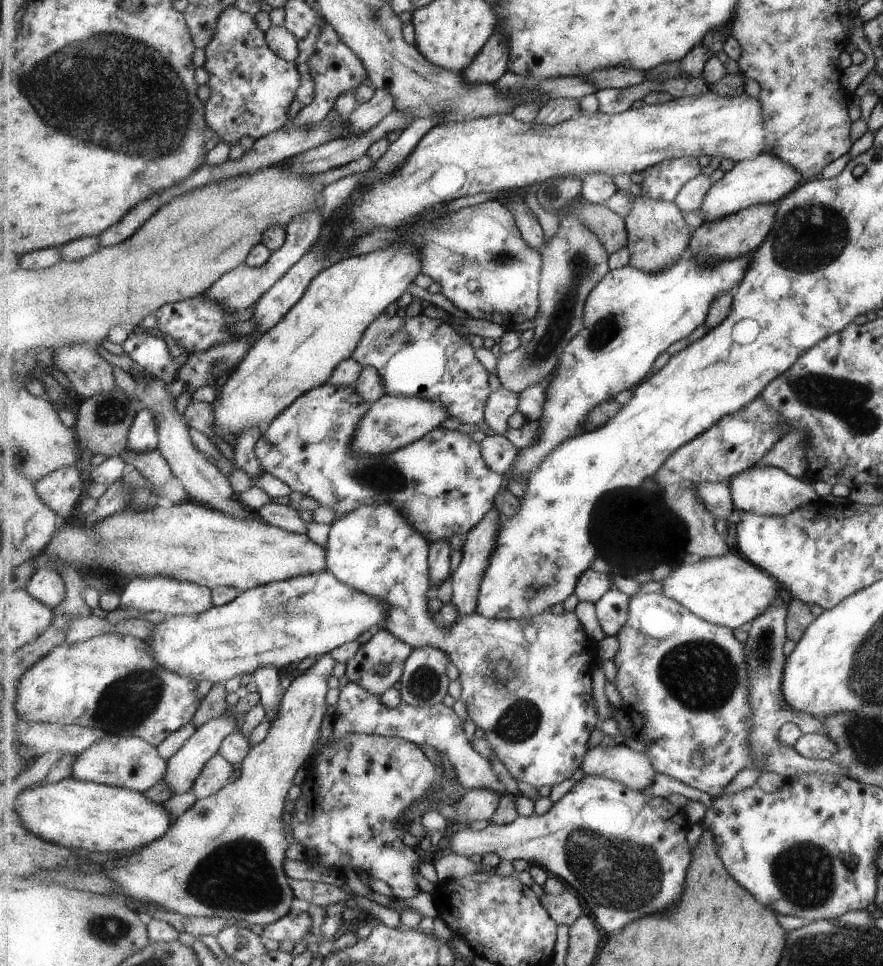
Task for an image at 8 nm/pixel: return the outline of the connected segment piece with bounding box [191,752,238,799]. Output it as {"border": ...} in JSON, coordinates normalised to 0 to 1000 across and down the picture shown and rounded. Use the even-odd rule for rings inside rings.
{"border":[[[249,778],[239,784],[239,787],[230,794],[229,800],[223,804],[216,820],[223,827],[231,827],[248,820],[260,810],[265,800],[264,791]]]}

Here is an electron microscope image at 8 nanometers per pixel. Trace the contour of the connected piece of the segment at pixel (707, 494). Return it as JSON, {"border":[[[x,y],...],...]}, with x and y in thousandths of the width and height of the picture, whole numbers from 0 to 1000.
{"border":[[[796,498],[783,499],[783,502],[790,509],[792,518],[801,523],[812,537],[826,536],[826,532],[834,527],[826,500]]]}

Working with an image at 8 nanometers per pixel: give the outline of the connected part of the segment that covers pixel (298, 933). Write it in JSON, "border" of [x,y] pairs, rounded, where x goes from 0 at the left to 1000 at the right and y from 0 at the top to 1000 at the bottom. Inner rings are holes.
{"border":[[[331,941],[325,948],[299,960],[296,969],[299,976],[304,973],[317,976],[328,973],[337,976],[351,967],[352,961],[354,961],[352,945]]]}

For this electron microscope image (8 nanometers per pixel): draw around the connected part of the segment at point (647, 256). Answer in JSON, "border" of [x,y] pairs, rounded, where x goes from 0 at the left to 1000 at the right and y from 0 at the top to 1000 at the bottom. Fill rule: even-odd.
{"border":[[[719,203],[717,217],[709,226],[713,242],[713,274],[734,283],[747,283],[779,261],[785,237],[776,230],[772,215],[764,208],[746,207],[740,204]]]}

